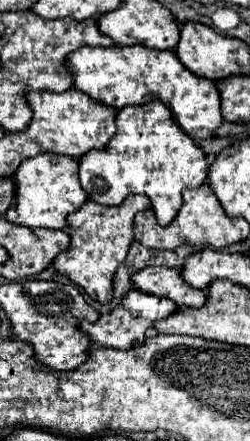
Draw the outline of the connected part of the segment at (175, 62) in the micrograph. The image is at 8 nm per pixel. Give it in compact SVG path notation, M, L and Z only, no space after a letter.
M129 45L129 47L81 47L79 51L73 51L69 55L69 67L71 67L71 77L73 77L73 85L79 91L85 91L87 95L91 95L95 101L101 101L113 109L121 109L127 105L143 105L149 101L163 101L175 115L175 119L179 121L179 125L183 127L183 131L191 137L191 139L209 139L215 135L217 127L223 123L221 117L221 95L219 89L213 81L203 79L199 75L193 75L173 51L159 51L159 49L149 49L143 45Z

